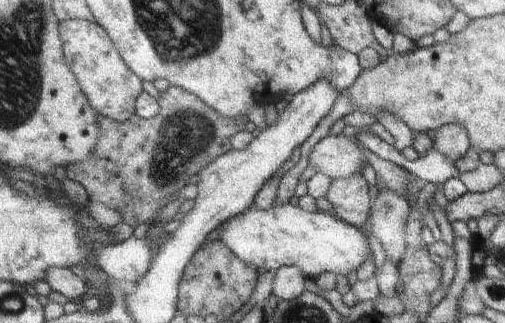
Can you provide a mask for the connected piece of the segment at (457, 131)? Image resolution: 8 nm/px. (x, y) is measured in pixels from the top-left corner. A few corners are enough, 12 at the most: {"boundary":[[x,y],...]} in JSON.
{"boundary":[[460,124],[436,128],[431,147],[450,163],[470,147]]}

